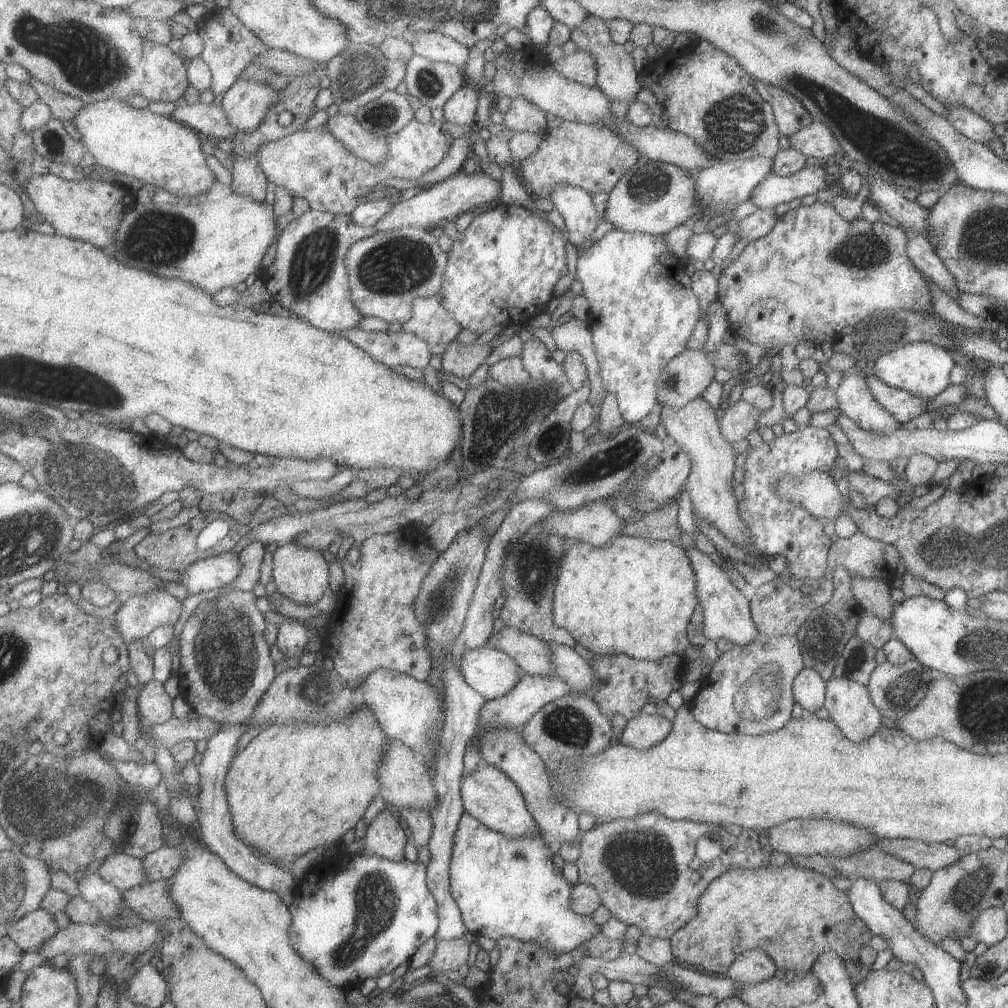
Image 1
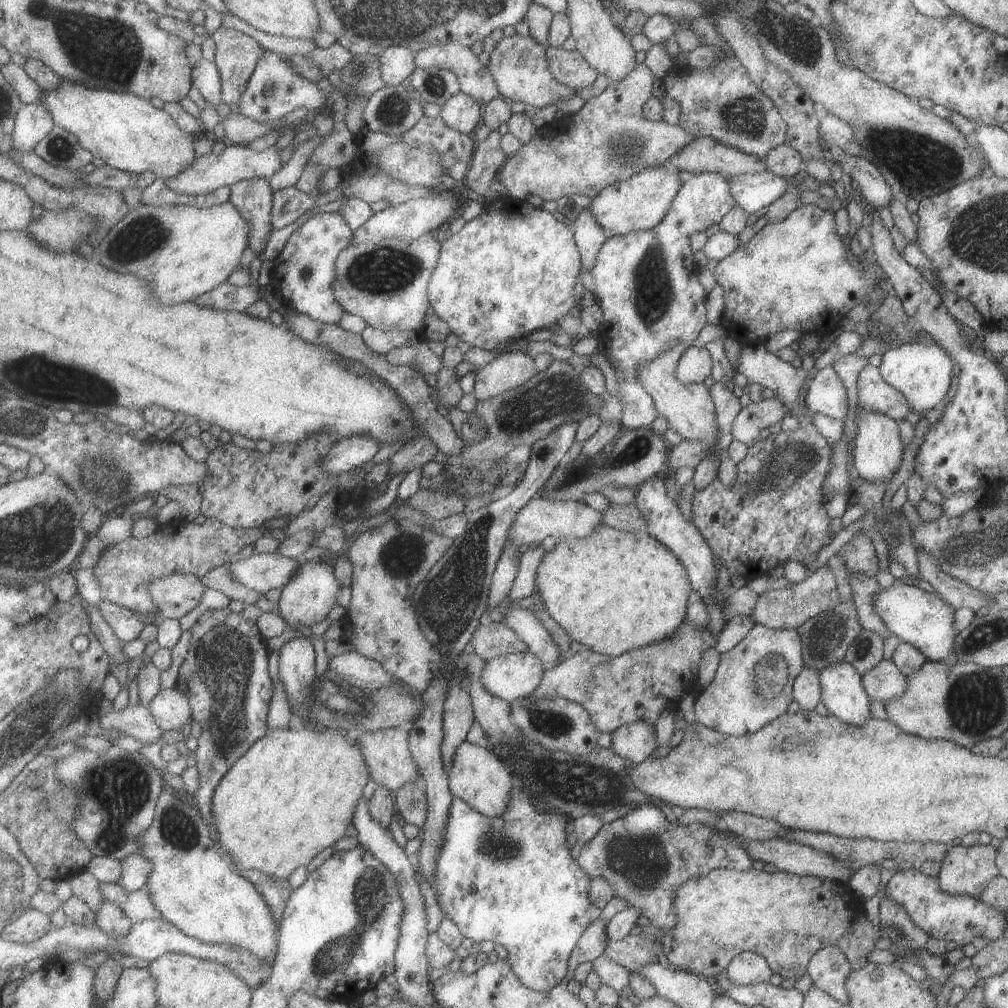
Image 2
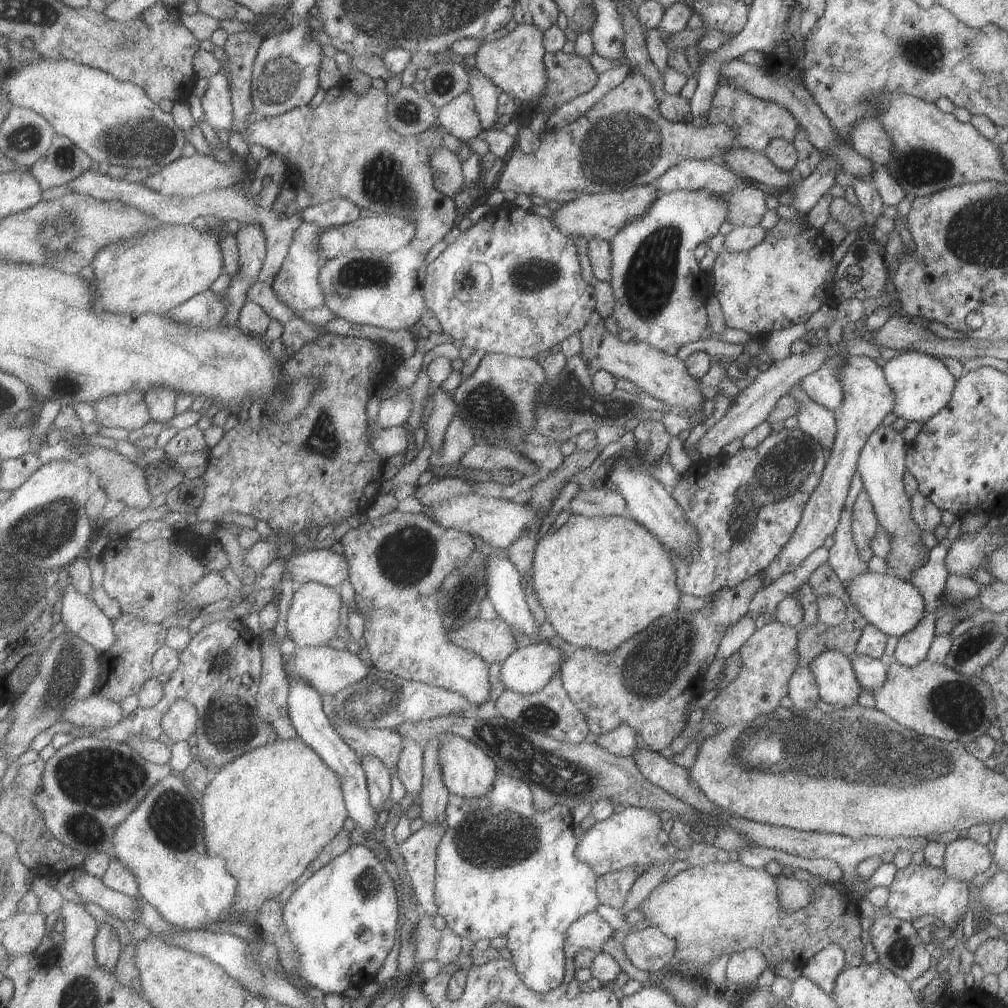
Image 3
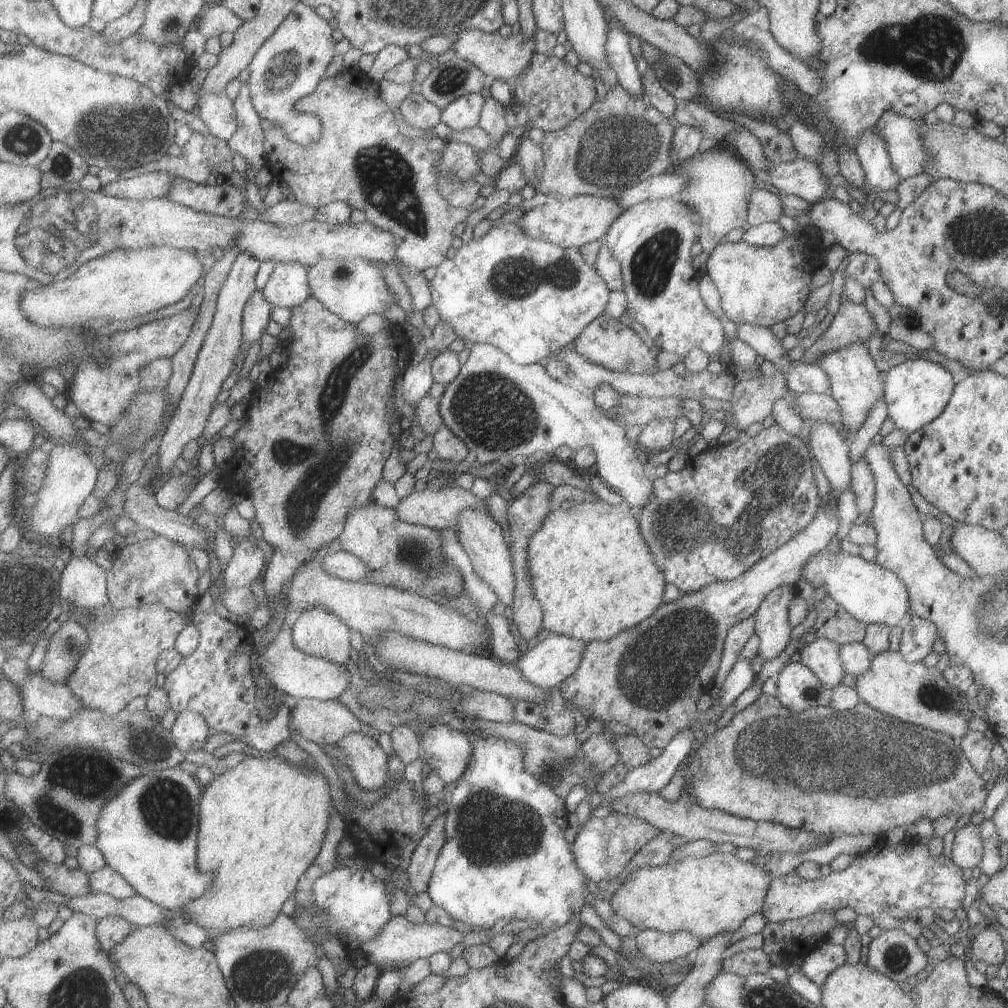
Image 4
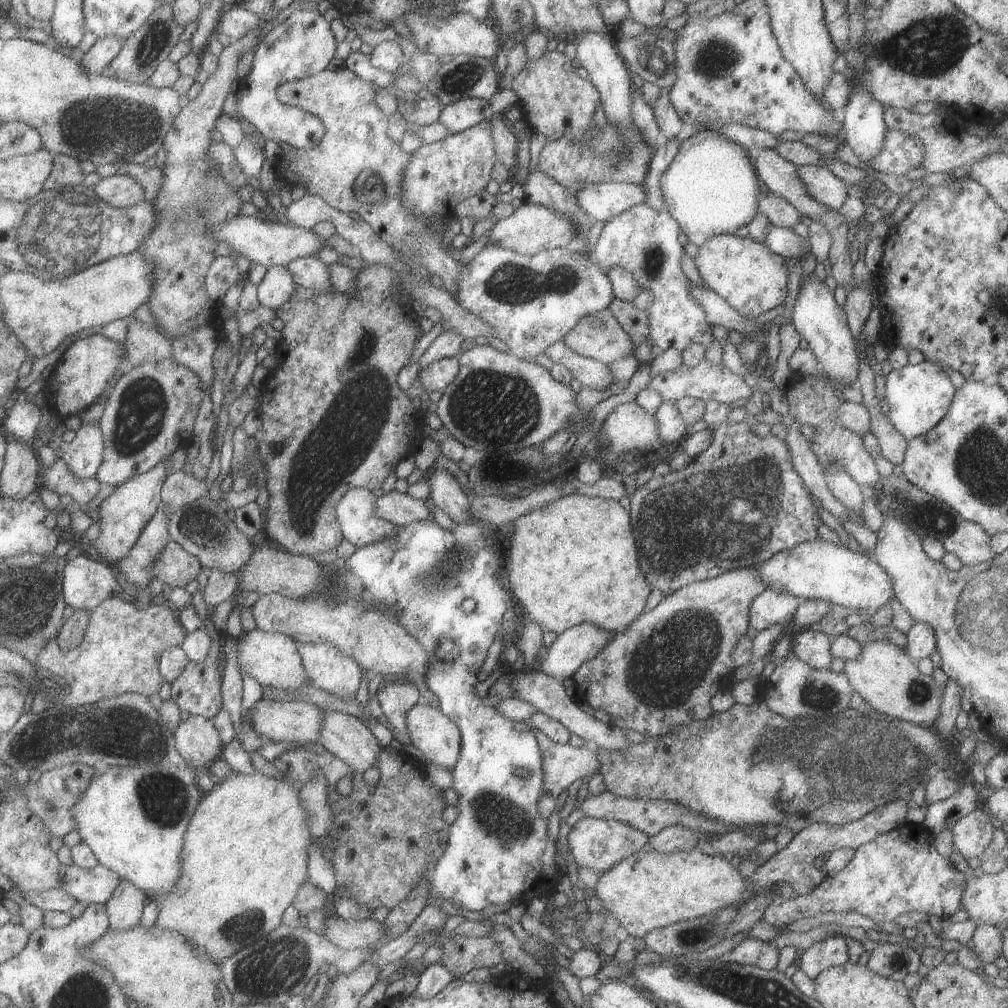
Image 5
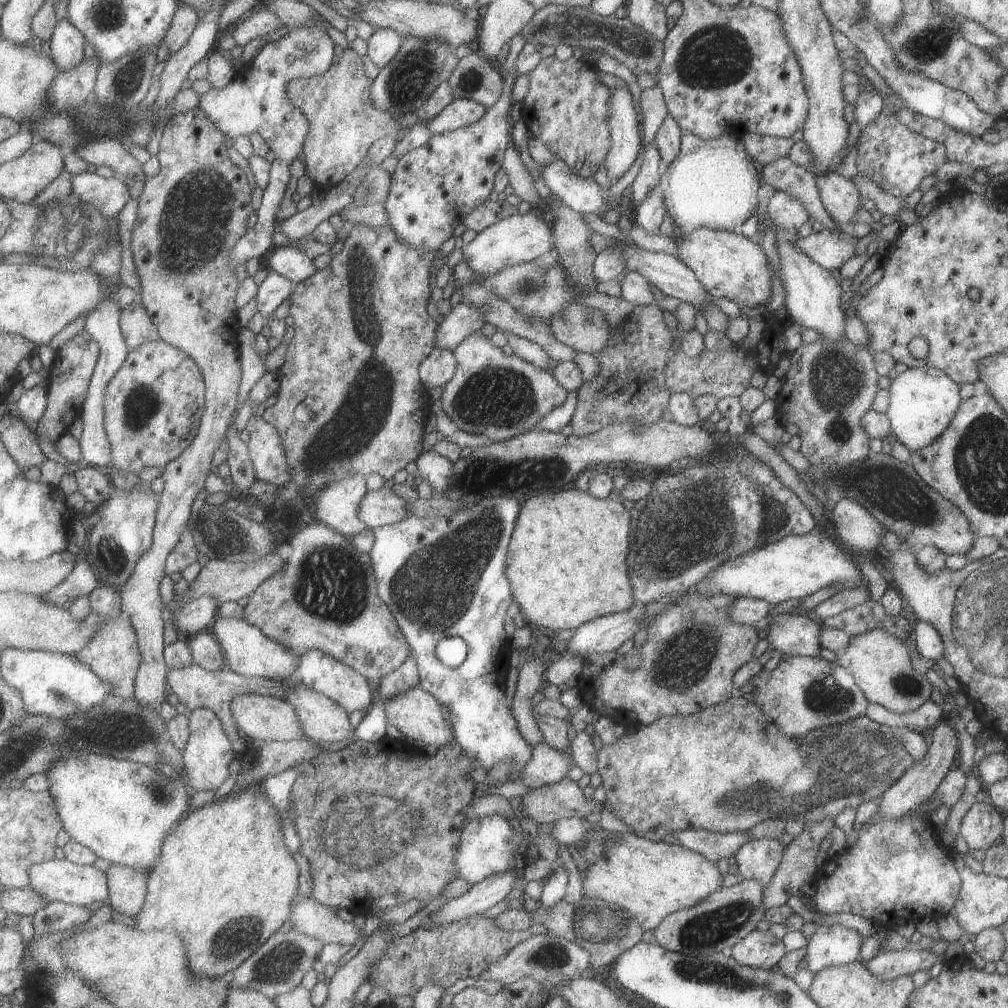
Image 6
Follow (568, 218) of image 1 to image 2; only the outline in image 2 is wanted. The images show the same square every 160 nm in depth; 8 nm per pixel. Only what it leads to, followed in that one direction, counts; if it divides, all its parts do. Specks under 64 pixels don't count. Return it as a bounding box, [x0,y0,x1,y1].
[569,208,607,272]

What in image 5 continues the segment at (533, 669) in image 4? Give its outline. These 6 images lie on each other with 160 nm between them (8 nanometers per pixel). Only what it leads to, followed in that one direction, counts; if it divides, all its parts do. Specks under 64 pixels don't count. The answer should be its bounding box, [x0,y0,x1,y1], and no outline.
[536,623,613,682]

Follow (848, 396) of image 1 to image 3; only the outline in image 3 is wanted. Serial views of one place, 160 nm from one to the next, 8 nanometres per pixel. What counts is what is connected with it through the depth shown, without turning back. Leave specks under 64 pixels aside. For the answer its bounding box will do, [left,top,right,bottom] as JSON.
[856,426,924,582]

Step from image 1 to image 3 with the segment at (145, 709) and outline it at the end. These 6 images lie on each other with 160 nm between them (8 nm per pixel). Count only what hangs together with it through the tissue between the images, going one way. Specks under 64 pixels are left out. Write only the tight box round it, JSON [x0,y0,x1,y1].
[163,700,198,743]

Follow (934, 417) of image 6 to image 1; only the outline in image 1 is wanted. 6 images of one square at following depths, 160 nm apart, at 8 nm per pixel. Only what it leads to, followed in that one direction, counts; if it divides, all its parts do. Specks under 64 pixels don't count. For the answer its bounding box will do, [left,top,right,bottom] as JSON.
[873,341,954,401]

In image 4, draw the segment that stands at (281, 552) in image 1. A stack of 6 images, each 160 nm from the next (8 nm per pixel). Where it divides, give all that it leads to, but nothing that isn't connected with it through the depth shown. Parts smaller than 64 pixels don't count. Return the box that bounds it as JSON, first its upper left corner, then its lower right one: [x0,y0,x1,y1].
[292,606,349,666]

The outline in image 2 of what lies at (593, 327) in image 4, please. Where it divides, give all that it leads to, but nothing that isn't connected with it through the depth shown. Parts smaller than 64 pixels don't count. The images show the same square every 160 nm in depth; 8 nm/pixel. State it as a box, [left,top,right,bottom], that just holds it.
[636,344,717,456]

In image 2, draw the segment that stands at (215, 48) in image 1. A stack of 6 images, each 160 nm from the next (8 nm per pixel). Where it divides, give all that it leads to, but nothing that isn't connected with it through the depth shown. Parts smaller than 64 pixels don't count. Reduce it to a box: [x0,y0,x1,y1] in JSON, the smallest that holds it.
[212,26,266,104]

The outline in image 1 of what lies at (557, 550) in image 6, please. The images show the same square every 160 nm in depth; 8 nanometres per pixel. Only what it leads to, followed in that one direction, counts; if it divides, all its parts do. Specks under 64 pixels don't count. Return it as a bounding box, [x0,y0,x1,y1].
[552,534,699,661]

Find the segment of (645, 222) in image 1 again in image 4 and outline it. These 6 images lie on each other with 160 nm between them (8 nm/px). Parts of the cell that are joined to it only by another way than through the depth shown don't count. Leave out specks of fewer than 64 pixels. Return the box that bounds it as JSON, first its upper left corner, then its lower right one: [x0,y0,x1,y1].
[515,195,623,248]

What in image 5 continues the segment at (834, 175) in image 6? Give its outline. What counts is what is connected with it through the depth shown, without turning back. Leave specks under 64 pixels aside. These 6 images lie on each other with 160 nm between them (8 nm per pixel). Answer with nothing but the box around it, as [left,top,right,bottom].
[795,165,848,210]

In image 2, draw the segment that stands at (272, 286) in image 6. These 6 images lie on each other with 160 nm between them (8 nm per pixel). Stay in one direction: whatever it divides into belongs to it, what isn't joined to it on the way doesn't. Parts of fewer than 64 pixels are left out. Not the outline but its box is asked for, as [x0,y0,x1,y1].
[272,211,353,323]

